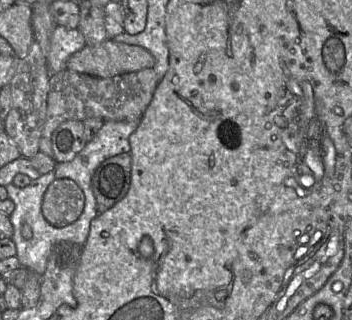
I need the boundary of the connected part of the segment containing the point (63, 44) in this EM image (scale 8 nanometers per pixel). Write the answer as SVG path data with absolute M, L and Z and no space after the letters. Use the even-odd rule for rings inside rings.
M56 26L51 35L47 65L50 74L67 69L68 59L72 54L87 45L83 34L78 28L71 29Z

